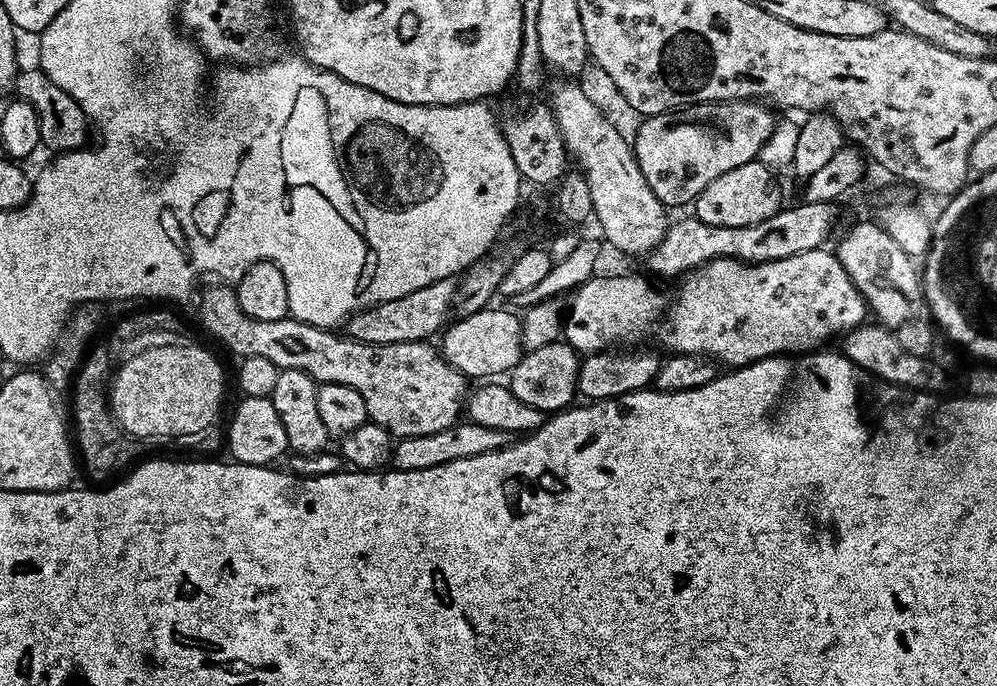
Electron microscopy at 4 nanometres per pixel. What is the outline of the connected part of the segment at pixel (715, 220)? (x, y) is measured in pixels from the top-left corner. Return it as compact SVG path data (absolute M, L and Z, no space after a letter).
M759 159L746 162L746 166L737 166L719 178L714 178L694 202L695 219L710 226L754 226L770 218L782 207L780 184L776 181L777 173Z

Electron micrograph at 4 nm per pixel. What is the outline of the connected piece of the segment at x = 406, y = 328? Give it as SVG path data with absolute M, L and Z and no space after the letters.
M455 279L430 282L430 286L410 290L410 294L405 294L402 298L390 298L390 302L364 308L361 312L353 312L346 321L346 334L351 340L371 344L431 341L431 336L436 331L437 335L449 323L448 315L453 315L456 285Z

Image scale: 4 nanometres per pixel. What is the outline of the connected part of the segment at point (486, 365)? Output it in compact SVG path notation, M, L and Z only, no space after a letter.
M489 306L469 316L460 316L455 322L443 329L444 344L442 355L450 366L454 366L465 378L500 378L511 373L522 355L520 343L521 317L515 311L507 312L504 308Z

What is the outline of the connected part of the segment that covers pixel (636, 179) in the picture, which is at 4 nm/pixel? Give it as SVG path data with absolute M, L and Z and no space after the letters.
M564 85L550 99L553 116L558 122L562 142L569 157L578 163L579 171L584 173L590 186L594 220L600 223L604 236L620 252L628 256L650 253L662 242L668 233L670 223L669 209L650 190L646 178L636 161L629 137L624 137L606 117L600 108L576 85Z

